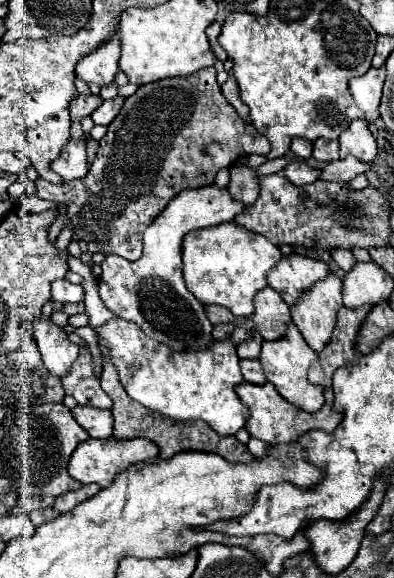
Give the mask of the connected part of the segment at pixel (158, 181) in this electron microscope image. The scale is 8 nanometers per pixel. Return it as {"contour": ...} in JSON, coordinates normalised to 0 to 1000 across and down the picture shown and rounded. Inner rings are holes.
{"contour":[[[536,114],[470,135],[414,135],[353,149],[338,166],[317,170],[317,180],[287,215],[272,218],[272,232],[256,239],[246,270],[216,308],[170,322],[145,322],[109,308],[89,311],[94,339],[135,346],[140,353],[170,353],[170,388],[190,391],[190,415],[216,419],[226,436],[297,439],[322,450],[358,446],[358,412],[373,388],[409,370],[439,339],[470,325],[515,325],[541,318],[546,301],[561,291],[591,287],[607,270],[683,266],[683,242],[673,242],[673,235],[637,215],[612,208],[602,190],[561,163],[546,131],[551,121]]]}

